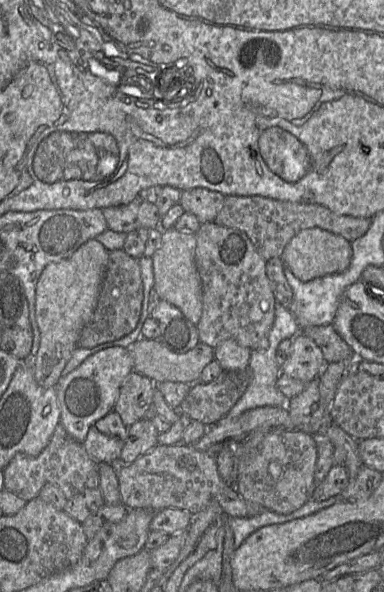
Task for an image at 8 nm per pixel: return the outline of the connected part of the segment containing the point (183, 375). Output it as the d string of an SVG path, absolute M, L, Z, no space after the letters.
M143 337L127 348L133 358L134 370L152 379L155 383L173 381L194 384L199 382L203 369L214 360L214 348L201 341L194 348L184 353L169 349L160 339Z

